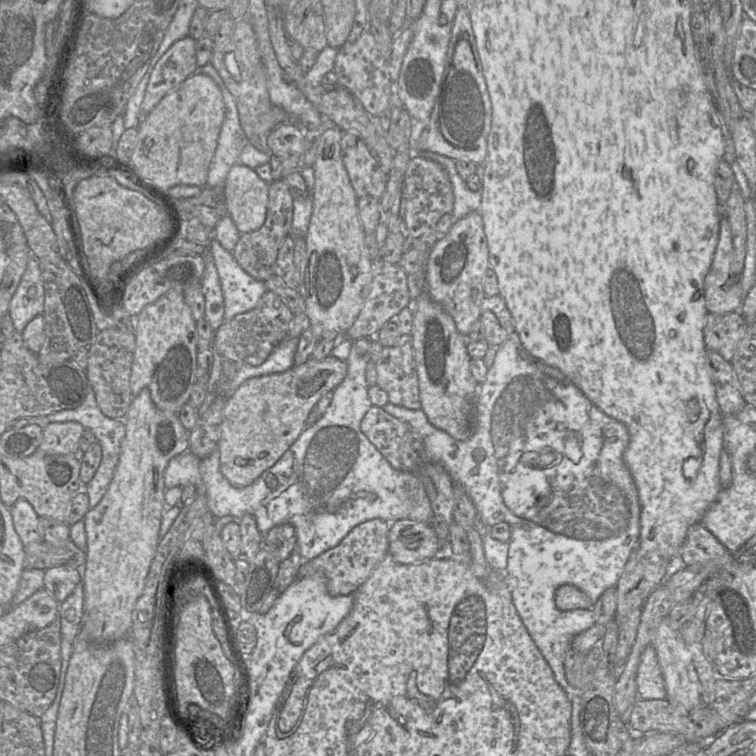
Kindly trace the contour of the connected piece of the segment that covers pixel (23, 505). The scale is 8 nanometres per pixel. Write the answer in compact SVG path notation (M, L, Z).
M18 499L10 508L14 529L24 547L44 541L40 518L25 499Z

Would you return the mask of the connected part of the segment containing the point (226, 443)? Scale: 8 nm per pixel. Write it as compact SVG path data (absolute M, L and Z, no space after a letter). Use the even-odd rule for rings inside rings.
M329 355L322 360L309 358L284 372L243 382L226 399L222 413L217 449L224 477L236 487L245 487L272 467L304 430L307 416L318 400L334 390L347 372L347 361Z

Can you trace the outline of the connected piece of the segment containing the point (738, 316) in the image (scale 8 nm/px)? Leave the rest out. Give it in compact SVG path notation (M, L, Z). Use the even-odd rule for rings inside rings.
M740 311L726 314L707 313L703 327L705 347L718 352L730 362L748 328L749 324Z

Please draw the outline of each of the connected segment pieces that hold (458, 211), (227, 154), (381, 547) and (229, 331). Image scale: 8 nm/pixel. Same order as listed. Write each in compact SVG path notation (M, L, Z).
M416 150L415 154L422 154L438 162L446 170L453 188L454 206L451 214L455 220L471 212L480 211L482 188L472 191L467 187L466 181L463 180L456 171L456 160L433 152L419 152Z
M211 62L198 69L211 77L220 88L225 103L225 118L222 123L218 144L210 163L207 186L224 186L230 169L239 162L243 147L249 143L241 128L235 99Z
M381 519L368 520L355 526L337 546L304 561L299 568L298 578L323 573L331 596L354 595L388 553L389 529L390 524Z
M267 290L254 309L238 314L219 326L214 332L212 346L224 358L236 363L258 366L286 337L293 316L294 314L282 298Z

